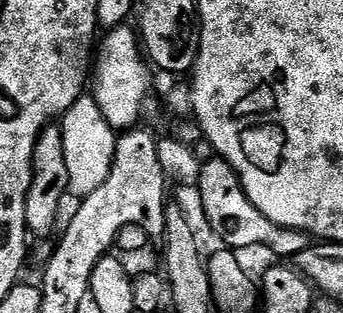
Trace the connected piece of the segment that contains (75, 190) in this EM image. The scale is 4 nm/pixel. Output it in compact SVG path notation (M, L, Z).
M84 95L69 107L69 111L61 118L63 130L63 146L65 147L65 167L69 169L68 194L75 199L82 199L97 191L111 170L115 158L116 130L106 121L95 98Z

